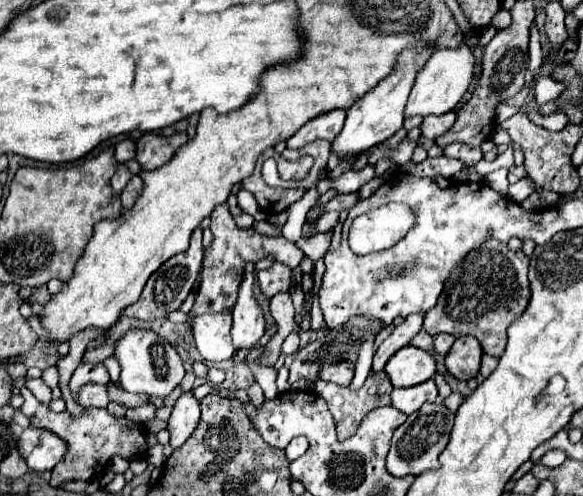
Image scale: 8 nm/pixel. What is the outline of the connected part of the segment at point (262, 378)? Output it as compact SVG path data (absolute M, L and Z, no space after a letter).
M257 347L257 349L249 351L245 363L249 365L255 383L259 383L259 387L263 389L265 399L273 399L273 397L277 395L277 385L275 385L277 369L275 369L275 367L267 367L267 365L263 365L263 363L259 361L261 353L263 353L263 347Z

